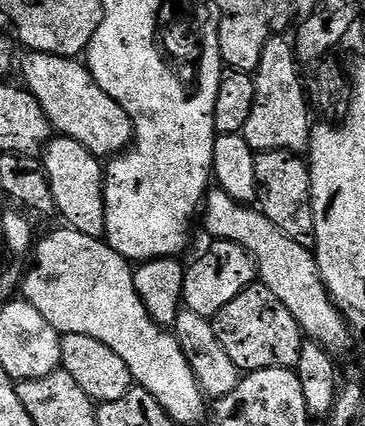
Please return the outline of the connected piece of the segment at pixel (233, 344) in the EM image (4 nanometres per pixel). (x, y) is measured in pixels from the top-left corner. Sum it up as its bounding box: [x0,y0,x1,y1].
[212,283,302,369]

